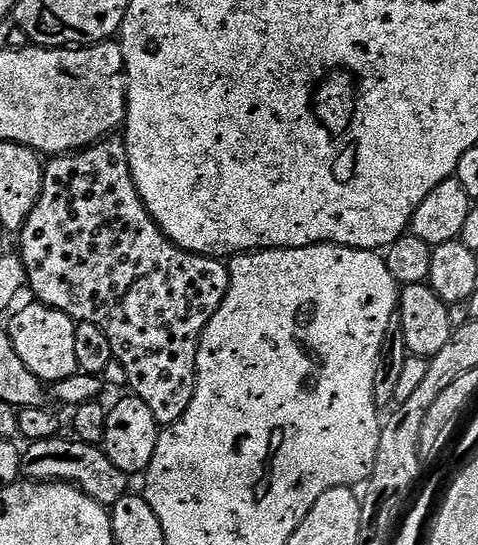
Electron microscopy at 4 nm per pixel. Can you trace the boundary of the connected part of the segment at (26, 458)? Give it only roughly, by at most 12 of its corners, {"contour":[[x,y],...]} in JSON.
{"contour":[[33,441],[21,473],[82,489],[105,506],[128,496],[128,474],[98,445]]}

